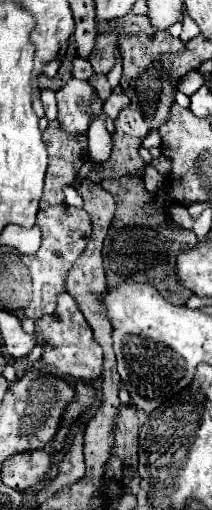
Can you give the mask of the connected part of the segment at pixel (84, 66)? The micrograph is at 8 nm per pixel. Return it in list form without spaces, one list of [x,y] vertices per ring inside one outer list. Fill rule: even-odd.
[[[75,57],[72,64],[72,75],[74,78],[88,81],[92,77],[94,71],[88,59]]]

